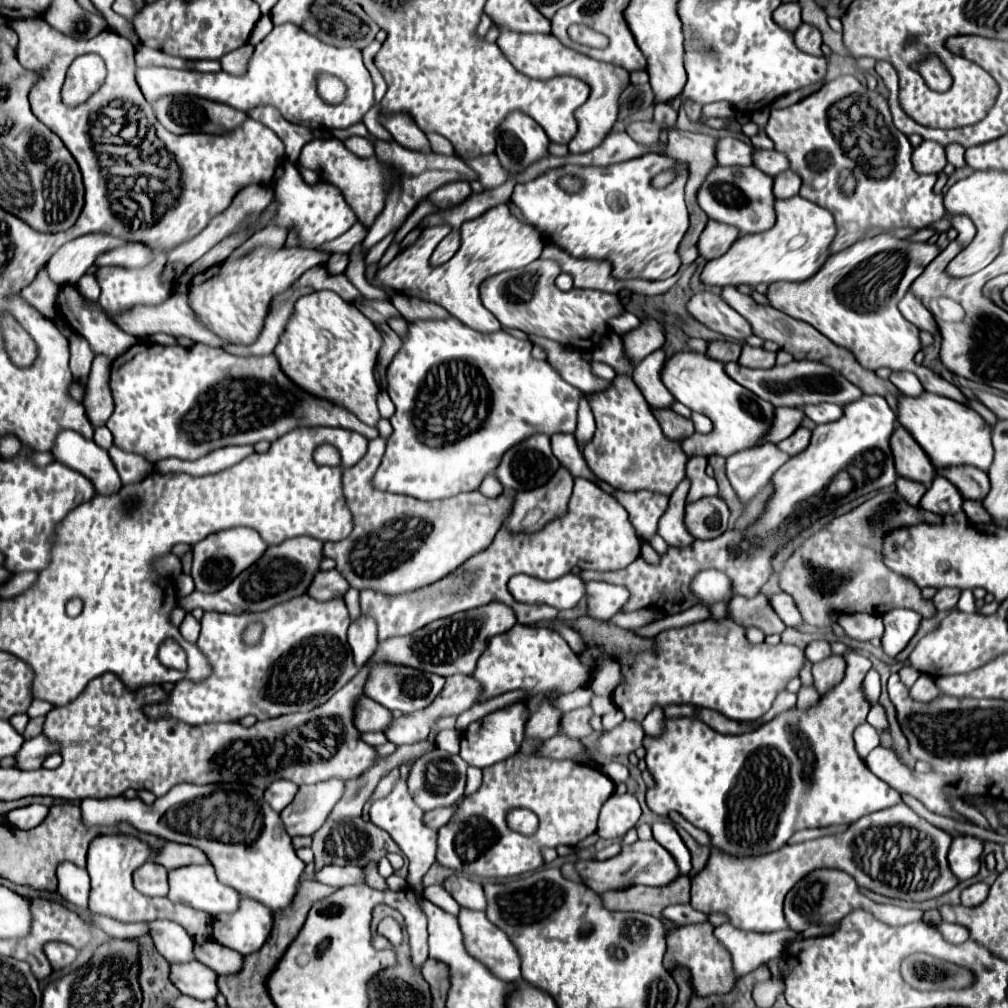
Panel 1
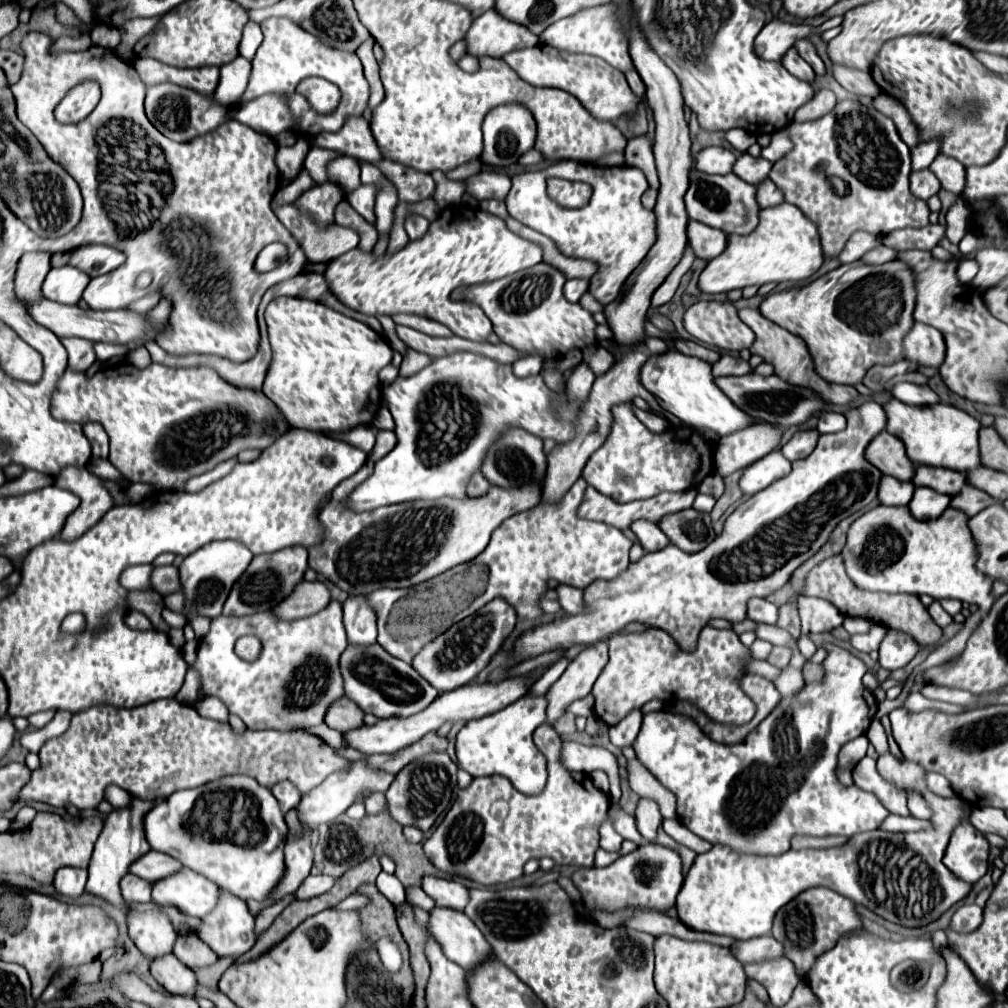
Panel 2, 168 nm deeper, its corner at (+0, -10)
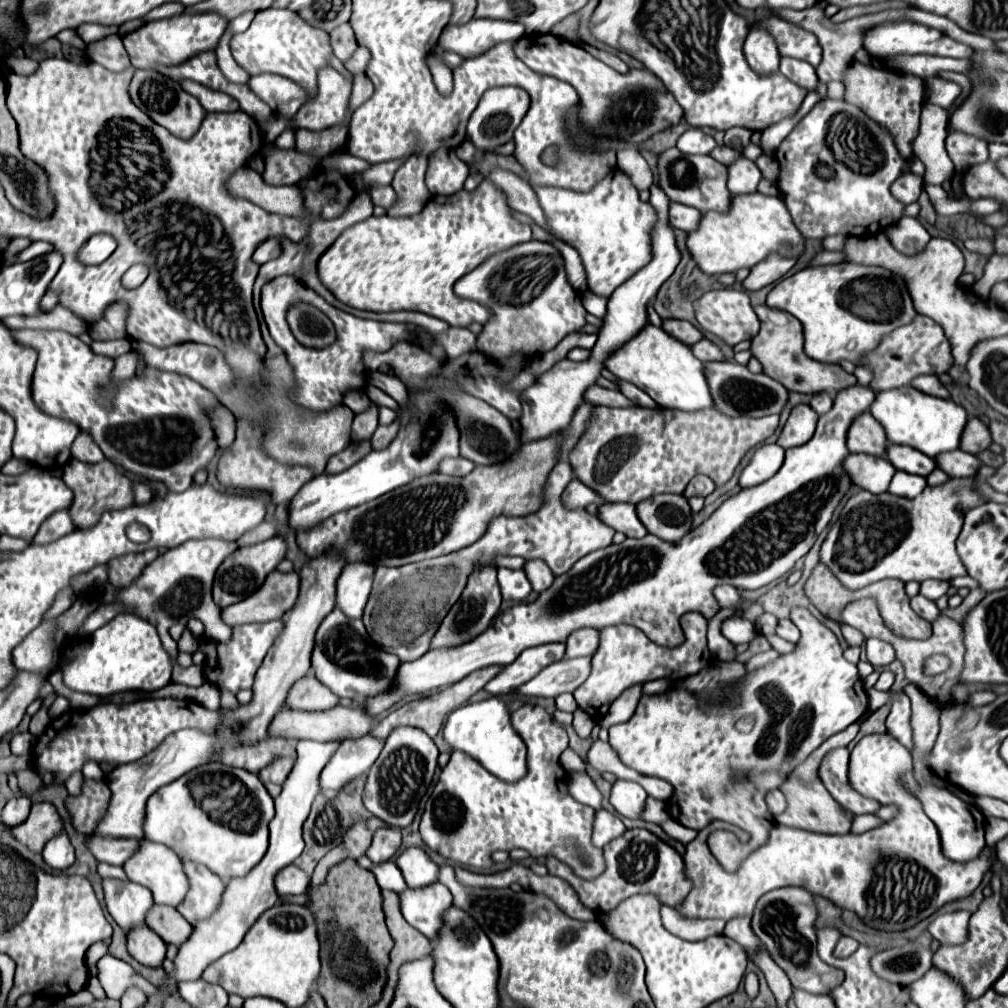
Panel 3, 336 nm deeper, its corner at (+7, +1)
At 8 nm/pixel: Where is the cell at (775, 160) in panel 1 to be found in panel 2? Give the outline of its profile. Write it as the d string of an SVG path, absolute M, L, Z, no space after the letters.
M742 153L738 159L736 159L736 167L734 167L734 173L748 181L748 183L762 183L764 179L768 179L768 173L772 169L772 163L762 159L762 157L752 157L748 153Z

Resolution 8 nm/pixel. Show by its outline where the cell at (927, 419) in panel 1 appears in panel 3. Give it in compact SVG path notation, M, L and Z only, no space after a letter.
M911 386L877 392L875 402L871 404L869 412L885 428L887 440L891 444L911 446L931 458L935 458L941 452L957 450L961 432L967 422L967 412L961 406L957 406L953 400L939 400Z

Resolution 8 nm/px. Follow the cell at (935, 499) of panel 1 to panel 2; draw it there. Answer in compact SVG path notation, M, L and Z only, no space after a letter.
M916 487L916 495L908 507L918 521L938 519L950 507L950 497L928 487Z

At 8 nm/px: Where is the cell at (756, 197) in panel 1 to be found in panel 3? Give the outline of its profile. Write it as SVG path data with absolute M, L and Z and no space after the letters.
M667 148L659 154L659 178L657 184L673 202L693 206L699 212L727 212L731 204L731 194L727 192L727 168L717 164L711 156L691 156L677 148Z

